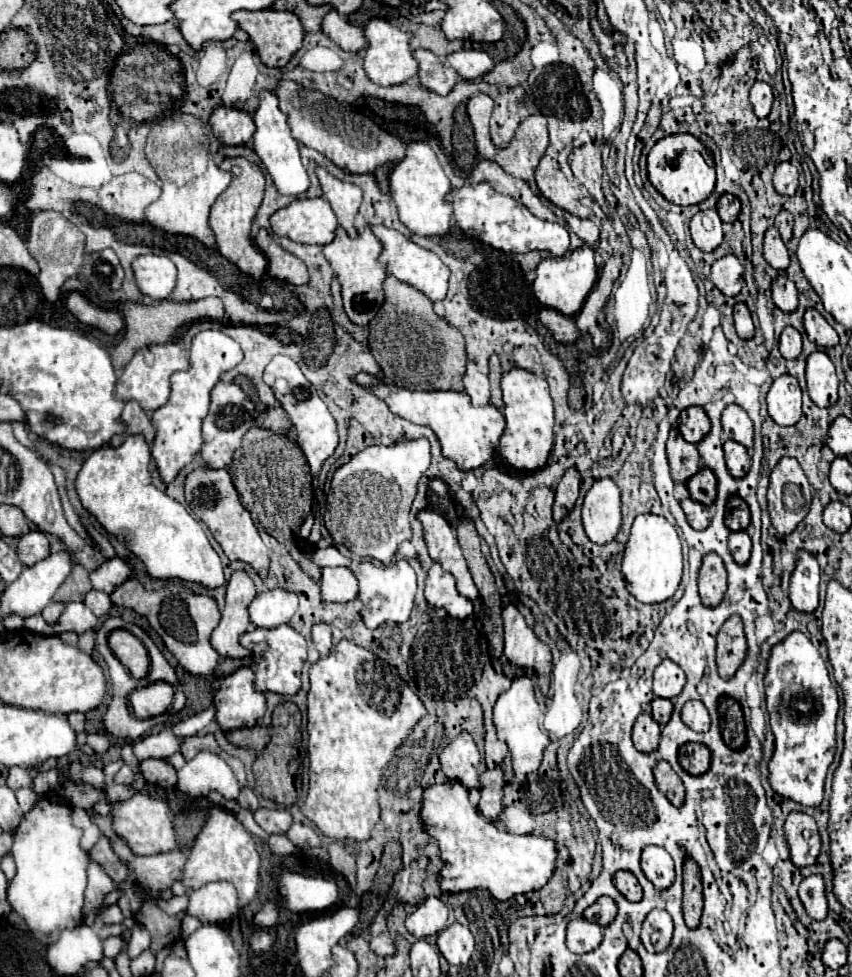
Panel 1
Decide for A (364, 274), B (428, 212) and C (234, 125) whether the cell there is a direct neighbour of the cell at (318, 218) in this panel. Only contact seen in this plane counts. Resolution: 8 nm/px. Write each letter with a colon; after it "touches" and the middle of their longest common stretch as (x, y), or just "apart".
A: touches (333, 238)
B: apart
C: apart

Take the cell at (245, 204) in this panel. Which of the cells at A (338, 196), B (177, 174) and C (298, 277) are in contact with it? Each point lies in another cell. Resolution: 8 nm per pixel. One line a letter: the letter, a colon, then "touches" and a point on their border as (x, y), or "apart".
A: apart
B: touches (215, 200)
C: touches (261, 253)

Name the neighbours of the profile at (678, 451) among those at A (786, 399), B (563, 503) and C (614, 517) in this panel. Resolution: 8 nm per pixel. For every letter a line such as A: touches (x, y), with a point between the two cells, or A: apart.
A: apart
B: apart
C: apart

